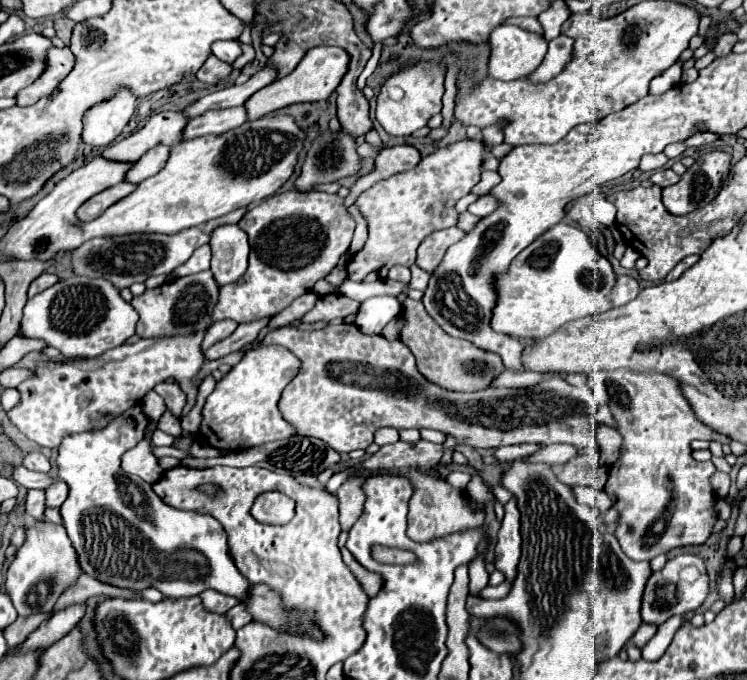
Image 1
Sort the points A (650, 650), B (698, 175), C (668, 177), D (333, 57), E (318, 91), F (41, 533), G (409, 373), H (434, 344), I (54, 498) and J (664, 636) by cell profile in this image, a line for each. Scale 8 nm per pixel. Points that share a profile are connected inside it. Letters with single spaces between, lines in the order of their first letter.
A J
B
C
D E
F
G
H
I

